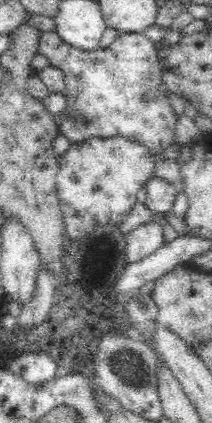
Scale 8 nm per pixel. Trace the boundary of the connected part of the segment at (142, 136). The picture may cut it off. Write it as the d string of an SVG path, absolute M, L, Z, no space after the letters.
M143 31L120 33L106 49L84 51L63 42L56 32L41 32L39 53L48 58L52 66L60 68L65 76L66 110L59 117L59 134L72 142L84 141L94 136L100 138L124 137L143 144L156 154L170 148L175 136L177 115L167 98L162 83L162 63L158 57L159 45L152 43Z

